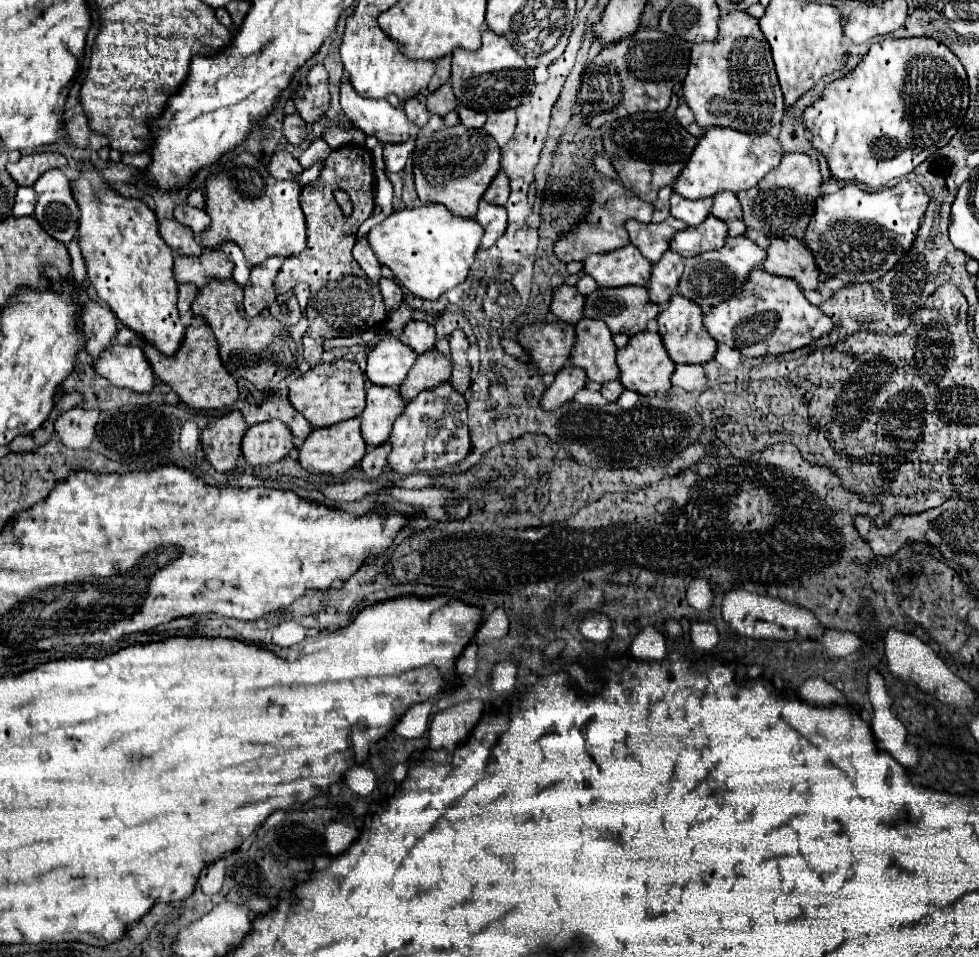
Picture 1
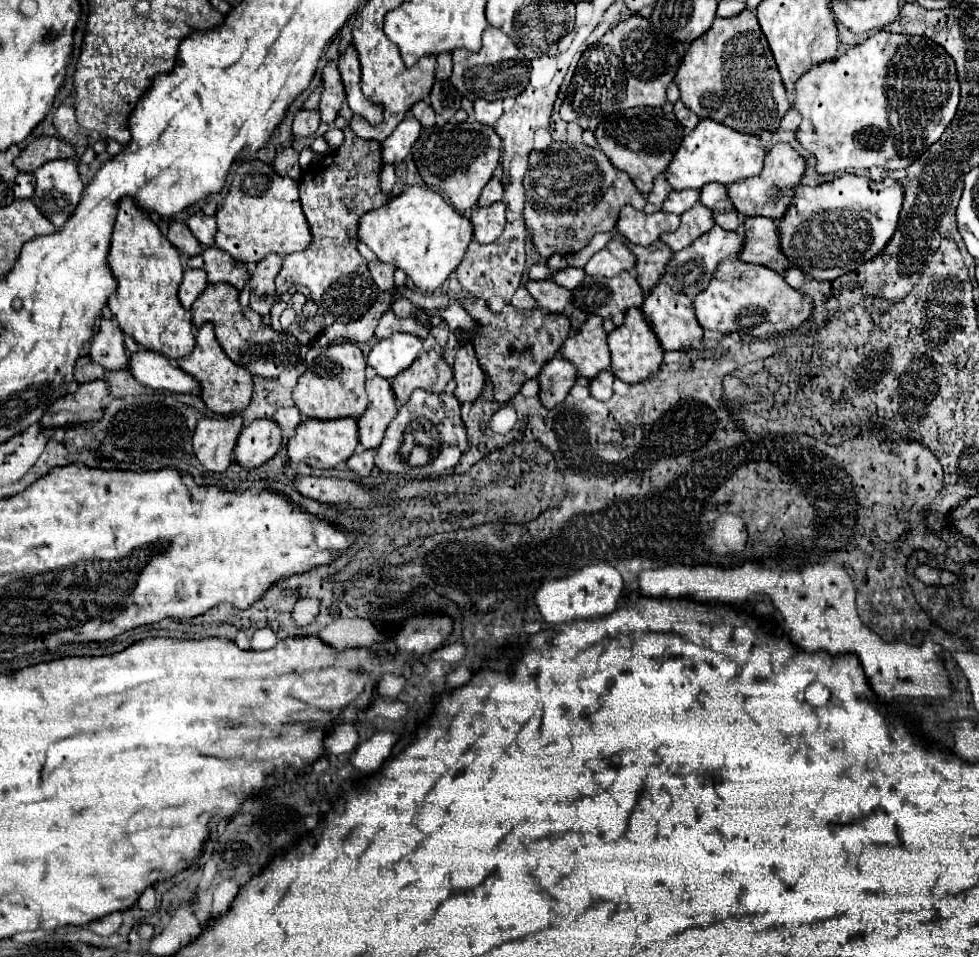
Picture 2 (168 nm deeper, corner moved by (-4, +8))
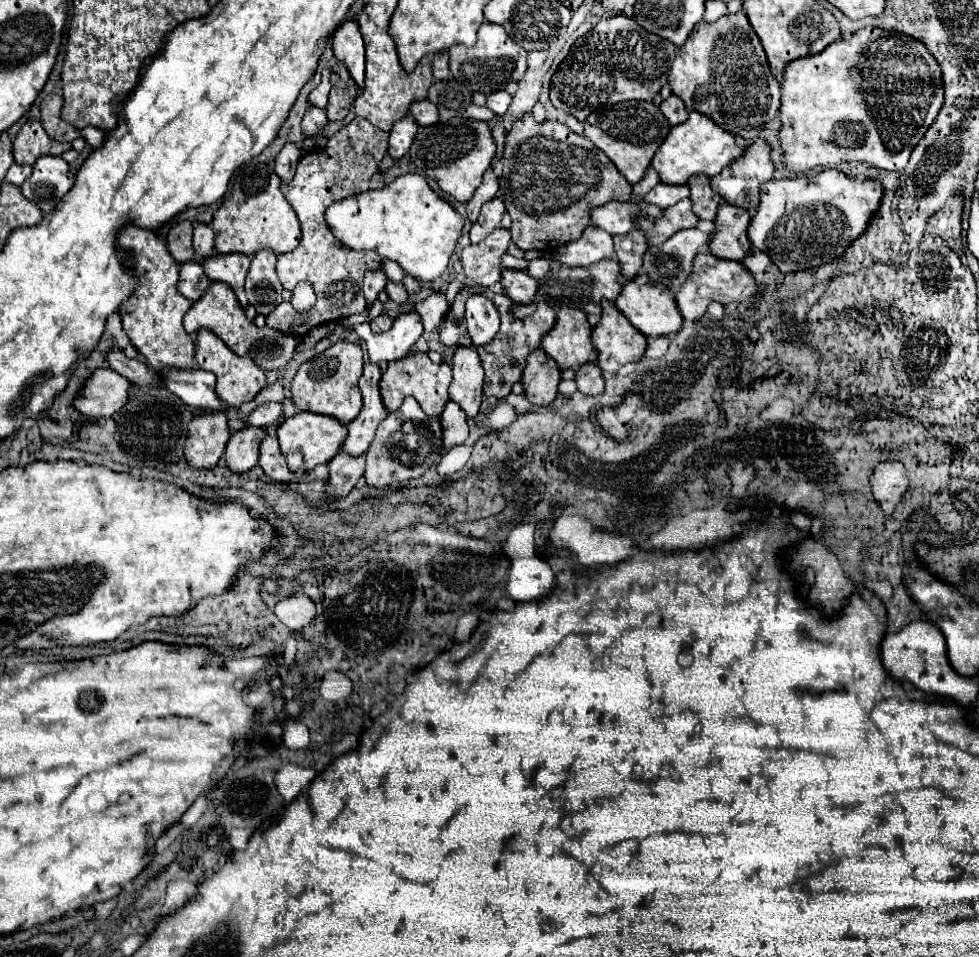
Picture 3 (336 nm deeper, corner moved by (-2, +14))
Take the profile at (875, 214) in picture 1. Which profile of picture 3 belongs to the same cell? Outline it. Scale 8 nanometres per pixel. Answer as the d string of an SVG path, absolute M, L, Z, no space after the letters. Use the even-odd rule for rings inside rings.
M823 170L811 178L807 176L807 178L769 180L759 188L761 188L759 210L753 212L751 226L747 228L747 238L757 250L765 252L781 272L807 270L839 258L847 250L847 246L867 230L869 220L879 208L883 196L883 186L879 182L855 180L839 170Z

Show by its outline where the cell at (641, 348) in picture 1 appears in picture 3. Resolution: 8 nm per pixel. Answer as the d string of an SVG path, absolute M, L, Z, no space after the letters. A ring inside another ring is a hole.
M601 302L601 308L601 320L591 330L593 346L597 350L597 366L603 372L617 374L621 366L639 362L645 352L647 338L631 326L613 302Z

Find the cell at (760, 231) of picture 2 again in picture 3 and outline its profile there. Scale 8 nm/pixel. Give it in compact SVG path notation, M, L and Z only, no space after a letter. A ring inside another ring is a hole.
M723 202L719 206L719 214L715 218L715 230L709 242L709 250L717 258L725 260L741 260L751 252L751 242L747 238L749 212L739 210L739 206L731 206Z

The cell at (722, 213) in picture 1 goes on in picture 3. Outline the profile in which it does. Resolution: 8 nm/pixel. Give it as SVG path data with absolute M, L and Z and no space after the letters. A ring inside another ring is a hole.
M695 174L693 178L687 180L687 186L691 190L689 198L693 202L693 214L701 220L715 220L721 196L711 190L709 178L705 174Z

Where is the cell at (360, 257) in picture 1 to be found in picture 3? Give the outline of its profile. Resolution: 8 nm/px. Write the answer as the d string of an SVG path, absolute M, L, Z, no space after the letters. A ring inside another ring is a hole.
M377 270L377 272L367 272L365 278L363 278L363 294L365 294L365 300L367 302L373 302L377 298L377 294L385 288L387 284L387 276L383 270Z

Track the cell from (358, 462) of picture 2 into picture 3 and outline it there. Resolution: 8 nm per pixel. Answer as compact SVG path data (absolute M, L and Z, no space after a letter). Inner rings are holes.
M337 452L333 460L329 460L329 478L327 478L327 494L329 500L345 498L357 480L363 476L365 456L349 456L345 452Z

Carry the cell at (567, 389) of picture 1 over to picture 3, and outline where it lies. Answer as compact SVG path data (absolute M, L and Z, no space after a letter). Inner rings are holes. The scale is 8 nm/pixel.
M535 350L529 354L521 384L525 388L525 396L531 404L549 406L557 396L559 380L561 380L559 368L551 358L547 358L543 362L541 350Z

